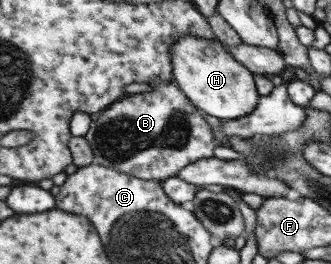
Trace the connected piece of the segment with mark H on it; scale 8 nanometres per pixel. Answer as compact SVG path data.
M186 35L177 40L171 52L171 65L174 83L190 99L191 104L207 115L221 120L232 121L248 116L256 110L260 96L254 81L253 72L227 51L223 43Z

